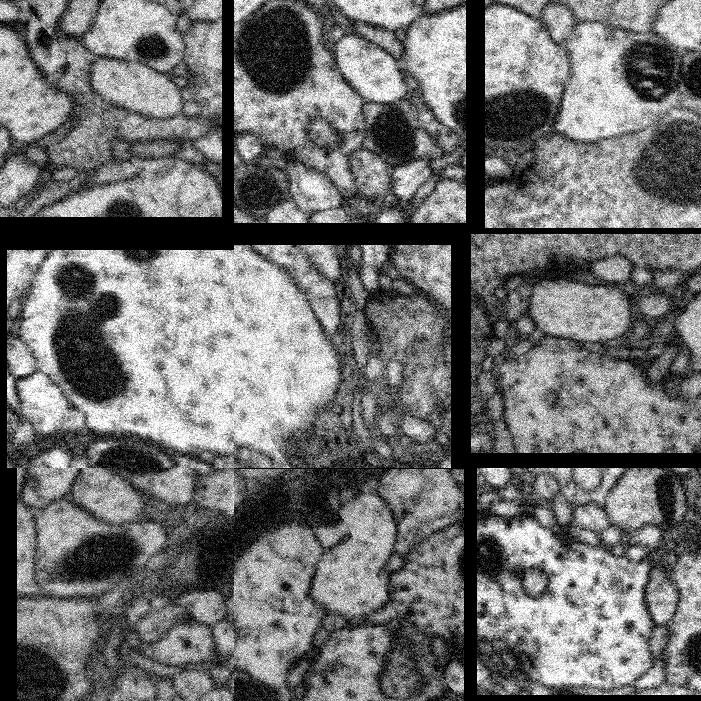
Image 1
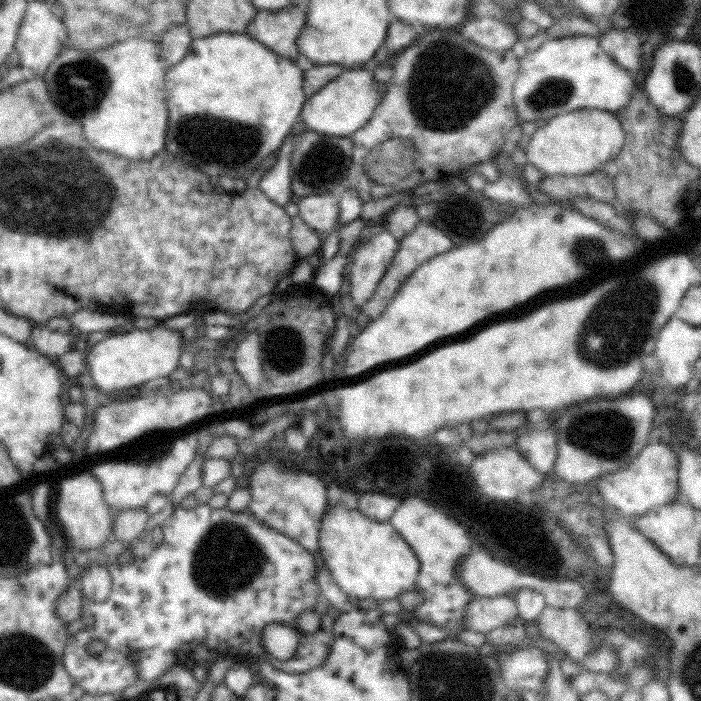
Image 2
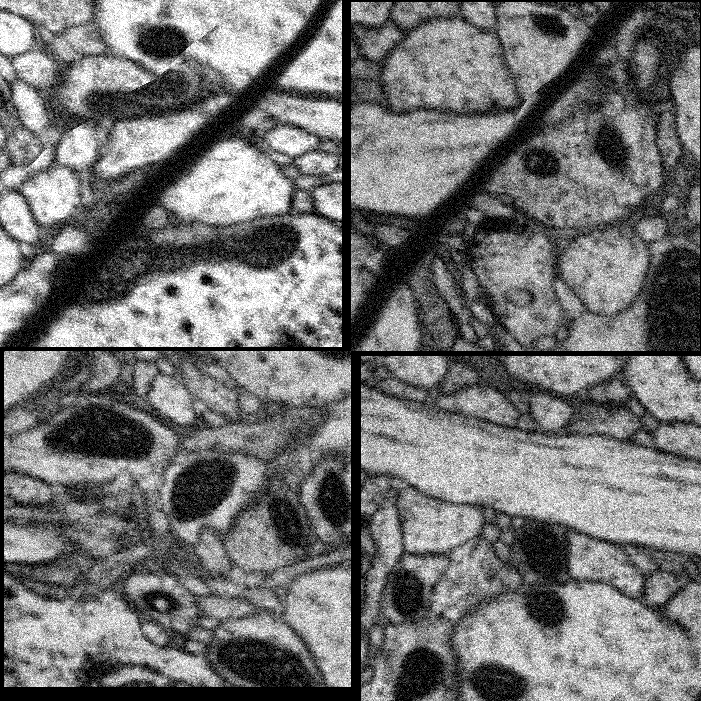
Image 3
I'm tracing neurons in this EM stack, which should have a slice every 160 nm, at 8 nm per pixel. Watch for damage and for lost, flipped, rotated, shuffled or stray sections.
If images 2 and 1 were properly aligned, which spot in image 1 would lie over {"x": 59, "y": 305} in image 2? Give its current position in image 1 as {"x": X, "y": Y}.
{"x": 663, "y": 268}

